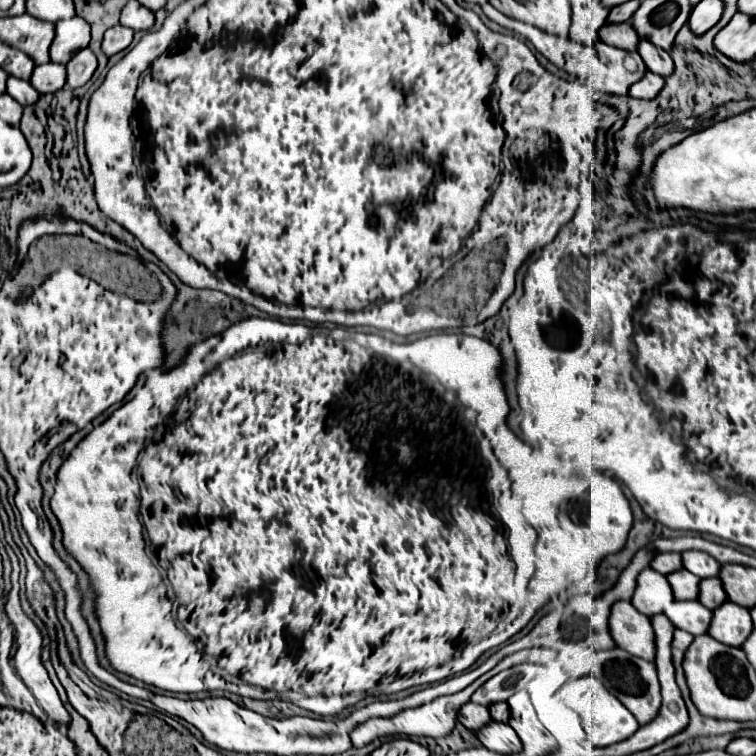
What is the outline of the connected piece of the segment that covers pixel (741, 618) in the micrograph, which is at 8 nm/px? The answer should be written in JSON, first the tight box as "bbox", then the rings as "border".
{"bbox":[708,602,752,646],"border":[[[726,602],[714,610],[714,620],[708,628],[708,634],[722,644],[742,646],[746,638],[752,634],[752,618],[748,608],[742,608],[734,602]]]}

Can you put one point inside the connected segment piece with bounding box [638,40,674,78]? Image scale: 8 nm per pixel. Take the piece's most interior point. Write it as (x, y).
(658, 61)

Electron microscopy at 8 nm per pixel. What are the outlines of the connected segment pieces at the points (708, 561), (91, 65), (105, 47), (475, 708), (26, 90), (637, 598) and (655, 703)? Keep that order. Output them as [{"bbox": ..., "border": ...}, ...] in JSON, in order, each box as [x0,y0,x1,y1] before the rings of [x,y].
[{"bbox":[682,550,720,578],"border":[[[698,550],[682,552],[682,562],[684,562],[684,568],[696,574],[698,578],[712,578],[712,576],[718,576],[720,572],[720,562],[706,552],[698,552]]]},{"bbox":[66,48,96,88],"border":[[[84,48],[82,52],[78,52],[68,64],[66,64],[66,70],[68,70],[68,86],[70,88],[80,88],[84,86],[94,70],[96,70],[96,56],[90,52],[90,48]]]},{"bbox":[102,24,134,58],"border":[[[120,24],[110,28],[110,30],[106,30],[104,40],[102,40],[102,52],[110,58],[112,54],[126,50],[130,46],[130,42],[132,42],[132,34],[134,32],[130,28],[120,26]]]},{"bbox":[458,702,492,730],"border":[[[468,702],[460,708],[458,712],[458,720],[468,728],[468,730],[478,730],[482,726],[486,726],[492,718],[490,718],[490,712],[486,706],[480,706],[480,704],[474,704],[474,702]]]},{"bbox":[8,76,40,106],"border":[[[12,76],[8,78],[8,94],[18,102],[18,104],[22,104],[22,106],[30,106],[30,104],[36,104],[38,102],[38,98],[40,98],[40,94],[32,88],[32,84],[30,82],[26,82],[26,80],[14,80]]]},{"bbox":[632,568,674,616],"border":[[[652,568],[642,570],[638,576],[636,592],[632,596],[632,604],[642,614],[654,616],[654,614],[662,614],[664,606],[670,602],[674,602],[674,596],[672,596],[672,588],[666,576],[662,576],[660,572]]]},{"bbox":[590,648,662,726],"border":[[[614,648],[614,650],[594,652],[590,658],[590,668],[594,668],[594,676],[598,680],[602,680],[602,684],[606,684],[606,688],[610,688],[610,692],[614,692],[614,696],[618,696],[618,700],[622,700],[622,704],[626,704],[626,708],[630,708],[630,712],[634,712],[640,726],[644,726],[656,718],[662,696],[660,696],[656,666],[652,662],[630,656],[620,648]]]}]

